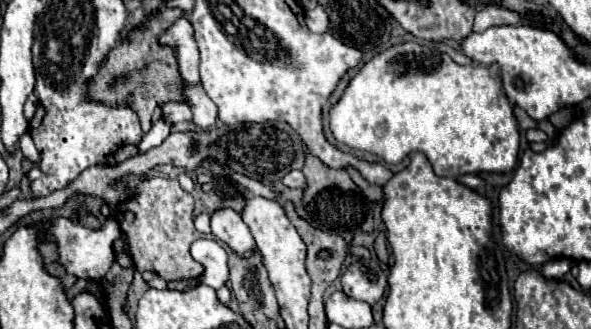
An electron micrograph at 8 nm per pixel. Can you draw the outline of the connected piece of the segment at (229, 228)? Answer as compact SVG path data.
M217 210L211 216L211 234L225 242L241 258L249 258L257 252L249 228L235 210Z

